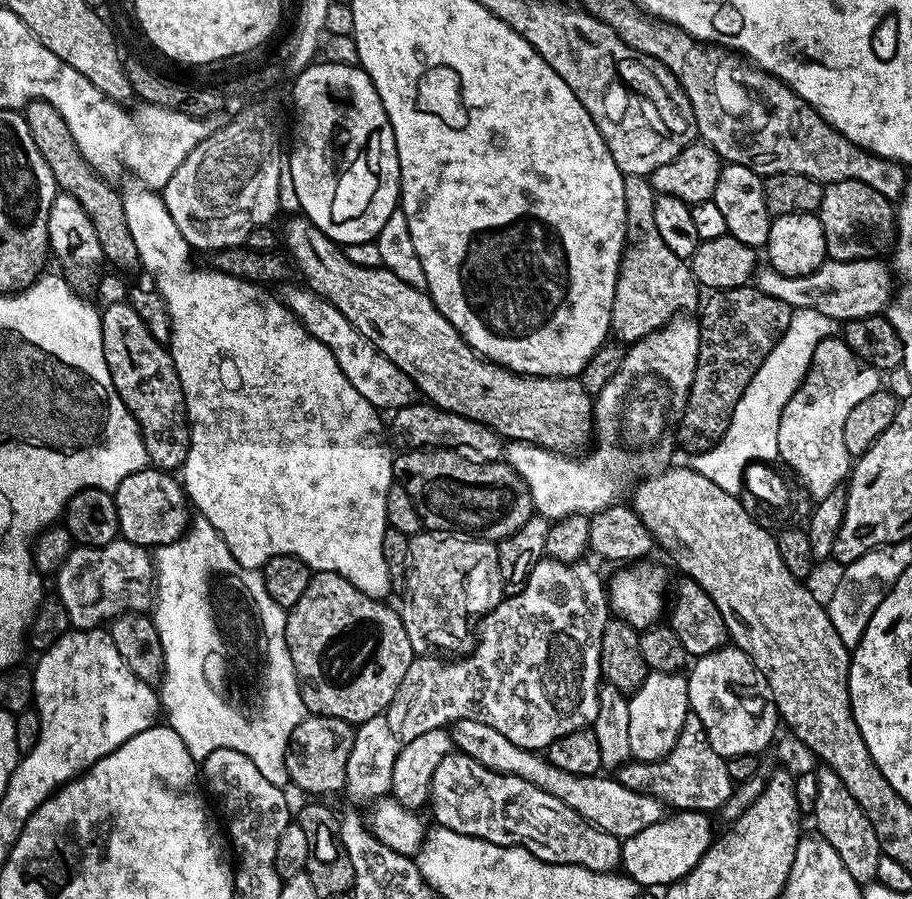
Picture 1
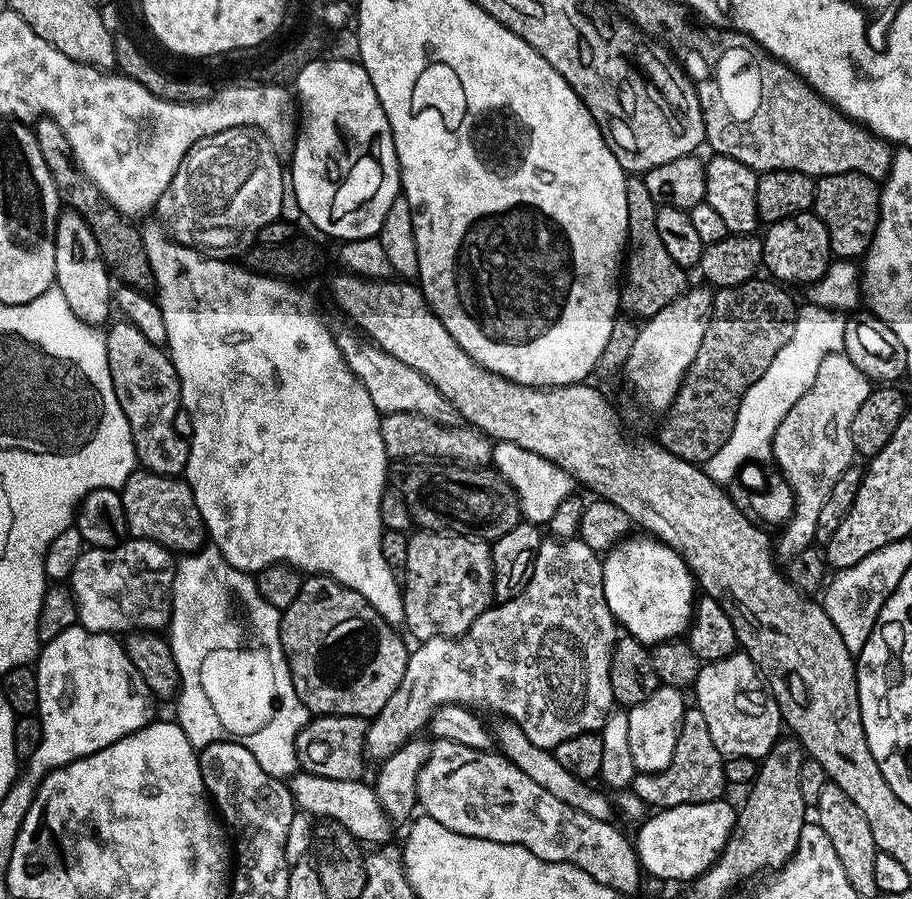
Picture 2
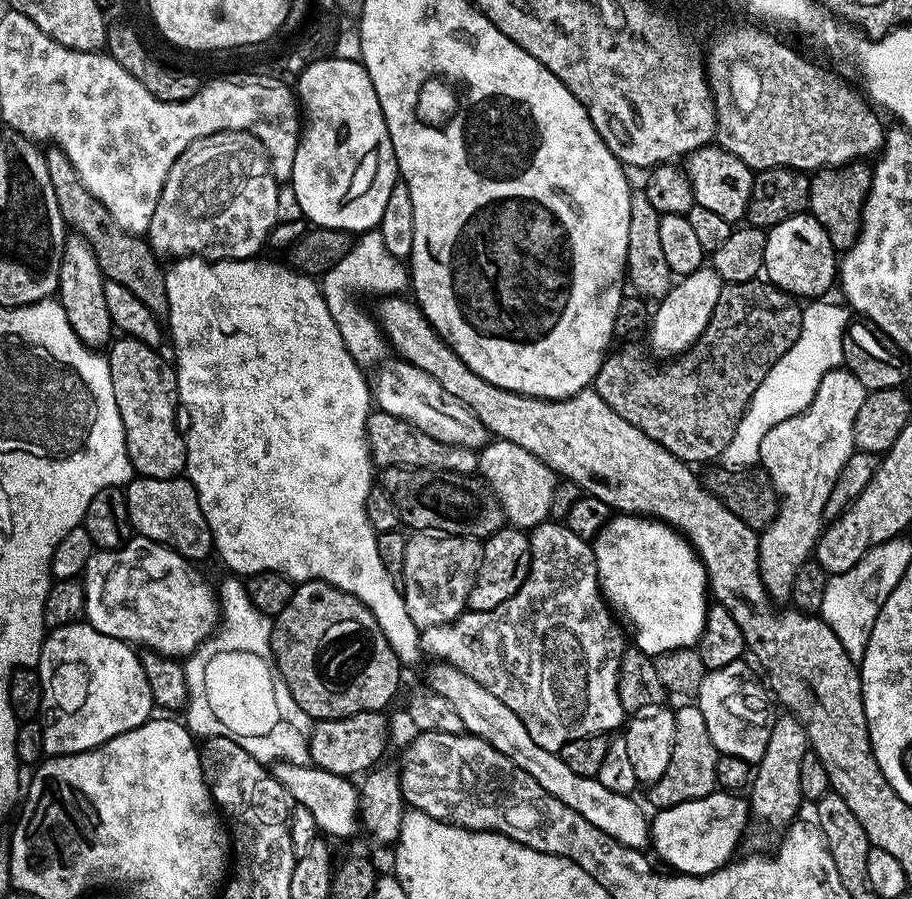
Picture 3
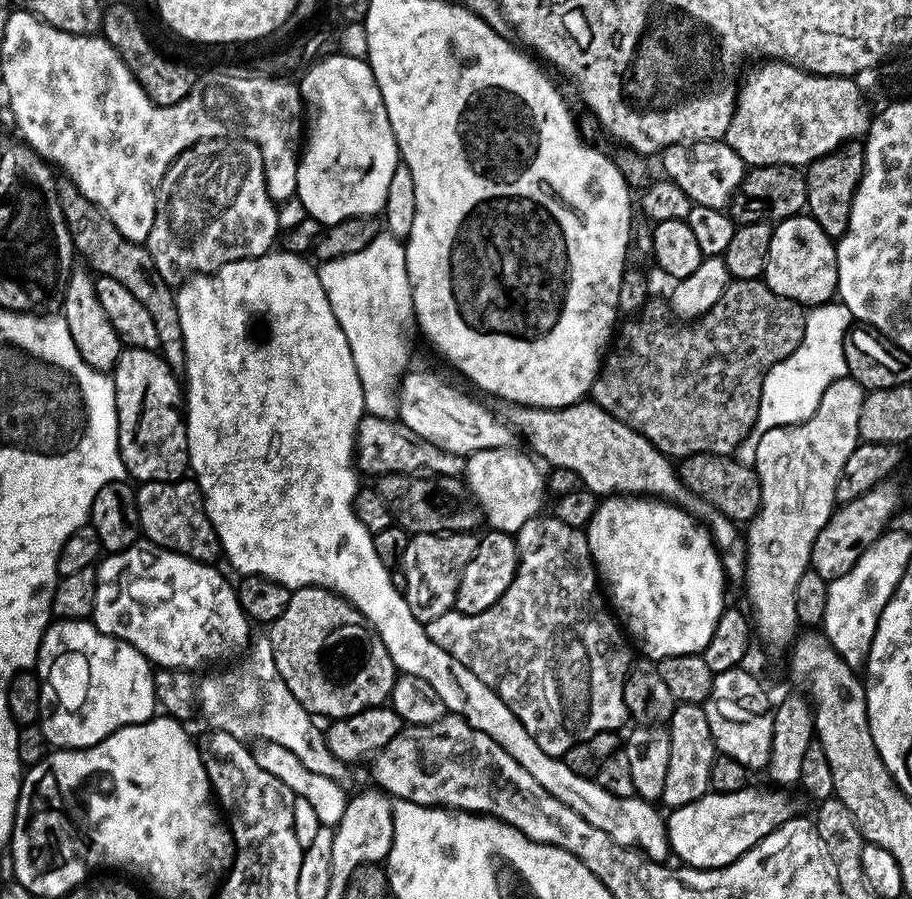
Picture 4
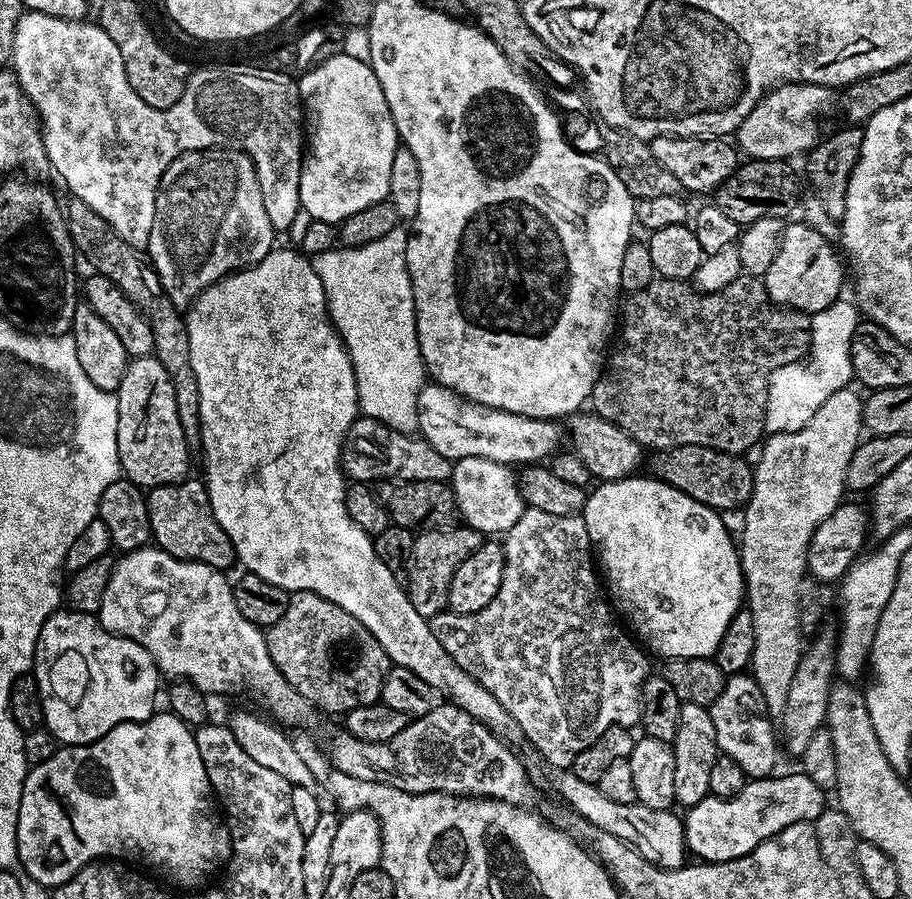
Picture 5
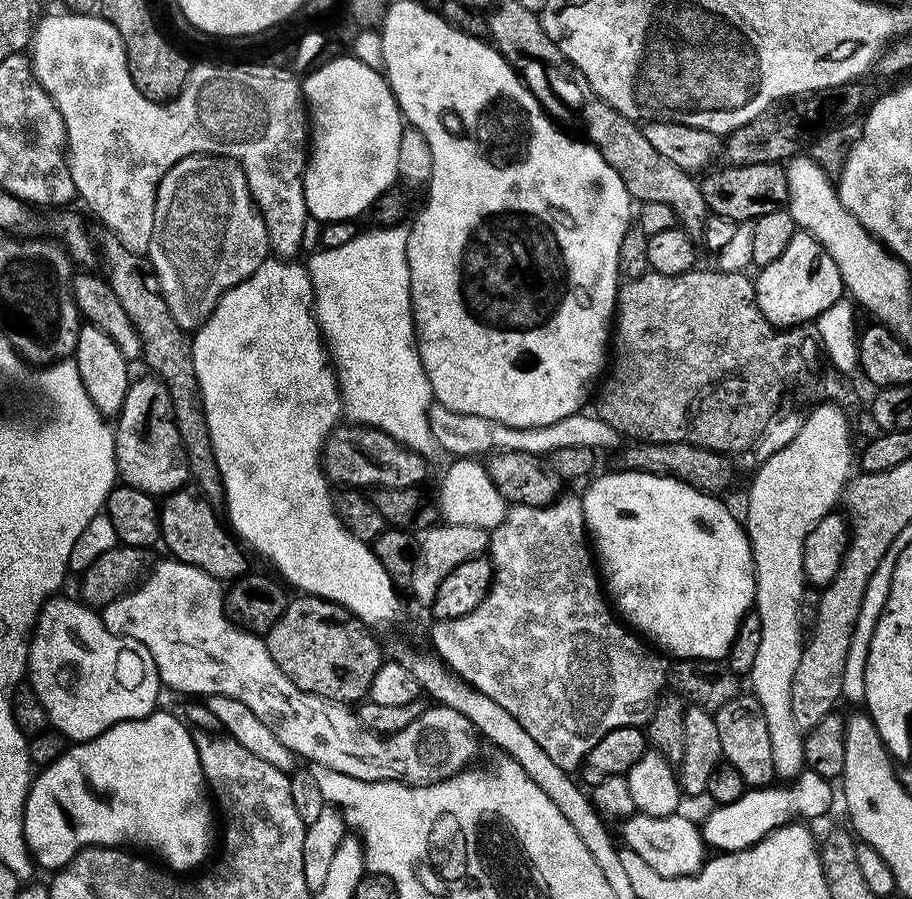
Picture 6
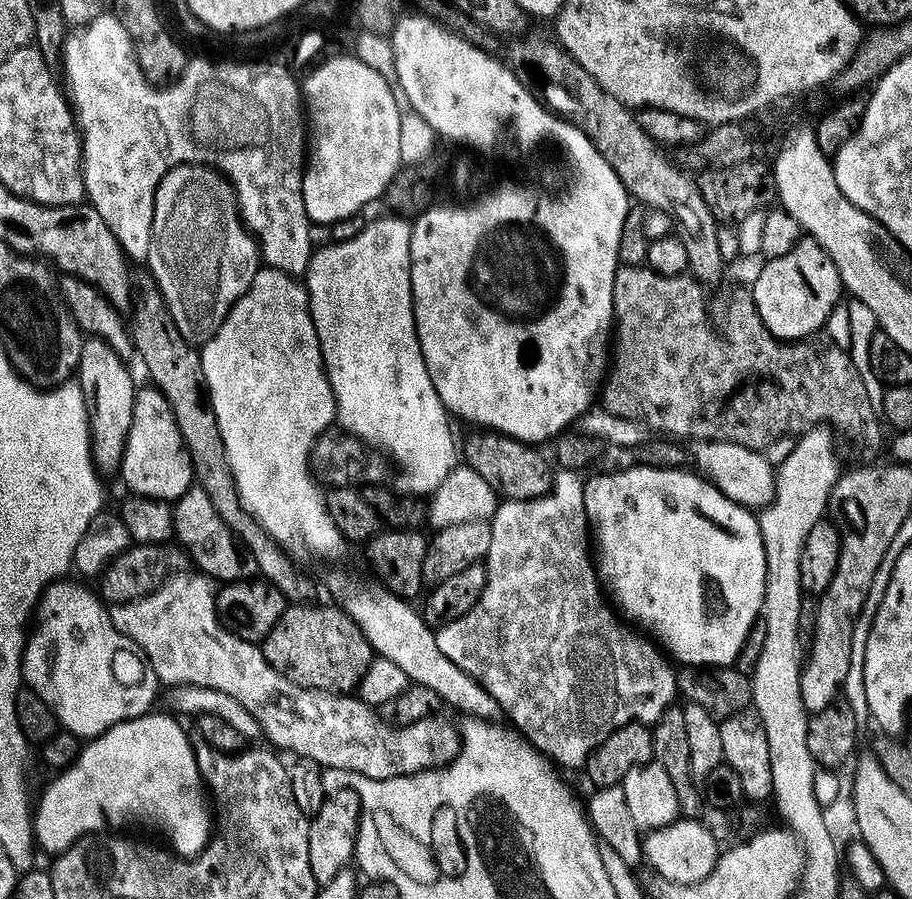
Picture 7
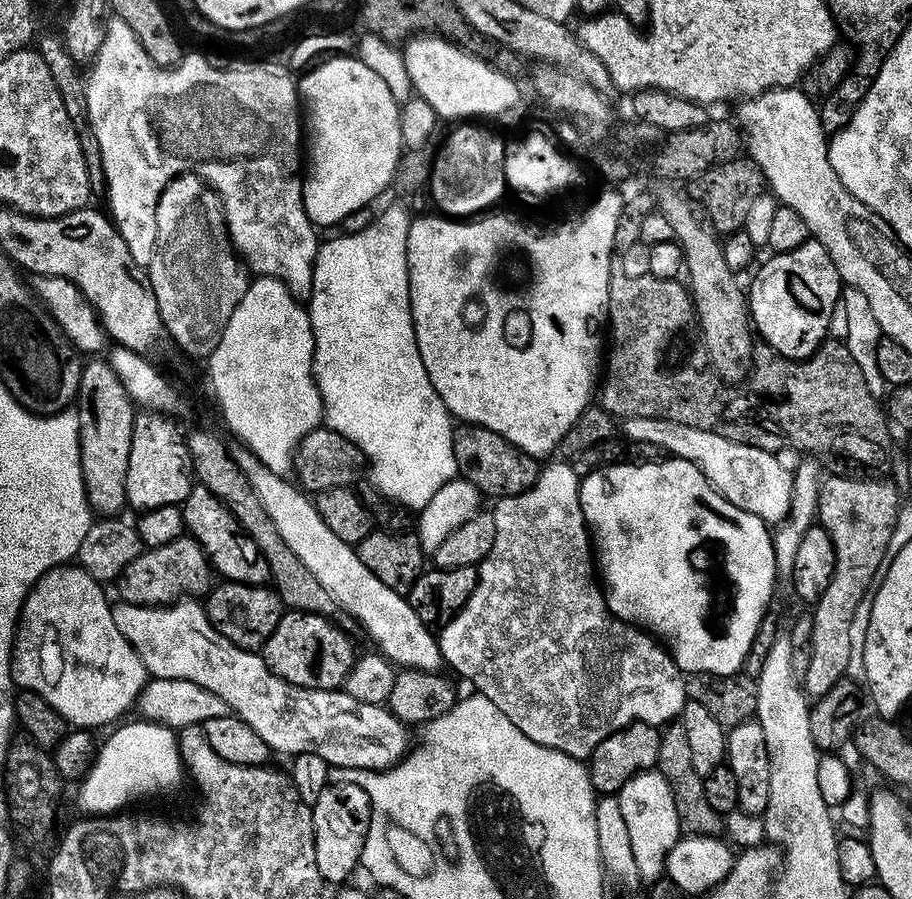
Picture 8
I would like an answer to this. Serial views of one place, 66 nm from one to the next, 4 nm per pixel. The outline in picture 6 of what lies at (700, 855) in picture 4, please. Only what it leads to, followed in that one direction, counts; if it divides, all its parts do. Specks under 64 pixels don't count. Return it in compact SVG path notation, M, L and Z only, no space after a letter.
M805 770L785 784L788 784L785 788L765 786L745 790L742 798L738 798L738 802L713 807L713 812L705 818L704 824L702 820L705 845L720 852L746 850L769 836L774 829L781 828L783 824L799 820L812 822L808 820L816 820L819 816L827 814L828 807L832 804L833 785L826 778L822 778L822 774Z

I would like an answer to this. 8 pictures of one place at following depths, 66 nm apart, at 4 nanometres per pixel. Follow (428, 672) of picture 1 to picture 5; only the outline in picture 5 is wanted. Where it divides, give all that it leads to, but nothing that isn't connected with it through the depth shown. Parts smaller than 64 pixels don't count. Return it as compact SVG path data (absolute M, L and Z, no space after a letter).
M525 507L522 518L518 518L518 522L514 522L514 526L510 526L510 530L503 533L502 543L504 545L502 586L498 590L498 594L494 594L494 602L490 602L490 606L486 606L474 614L465 616L441 614L431 617L432 632L438 638L438 642L442 642L446 654L450 654L450 658L454 658L454 662L458 666L462 666L462 670L466 670L466 674L473 676L482 687L490 690L490 694L494 694L494 698L498 698L498 702L502 702L506 714L510 714L510 718L514 718L514 722L520 728L520 736L528 739L556 767L556 770L568 770L571 769L574 758L578 754L582 754L582 750L586 750L586 746L590 746L596 739L602 738L602 734L606 734L606 730L633 726L632 724L636 726L641 723L641 692L650 677L650 670L648 670L650 656L618 623L617 617L602 591L601 581L600 584L596 581L594 545L588 536L583 515L559 516L558 514L546 514L546 510Z

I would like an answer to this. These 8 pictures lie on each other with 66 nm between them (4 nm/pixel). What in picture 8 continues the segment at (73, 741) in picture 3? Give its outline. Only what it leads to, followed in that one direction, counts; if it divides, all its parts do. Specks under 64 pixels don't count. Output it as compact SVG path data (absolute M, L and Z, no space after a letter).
M71 563L62 564L59 568L52 568L46 574L42 574L42 578L38 578L38 582L30 590L30 594L24 599L24 605L20 611L20 622L16 629L16 642L12 646L12 679L21 689L37 692L42 698L46 698L46 702L50 702L50 706L54 706L54 710L58 710L58 714L62 714L69 725L76 730L97 730L103 724L115 725L123 712L133 711L134 705L140 699L140 692L144 689L144 685L150 679L148 667L142 662L142 658L138 658L138 654L134 650L134 646L130 646L130 642L126 642L126 638L122 638L118 626L114 626L114 618L112 617L113 605L108 604L108 596L103 592L102 584L91 577L86 569L79 566L73 566Z

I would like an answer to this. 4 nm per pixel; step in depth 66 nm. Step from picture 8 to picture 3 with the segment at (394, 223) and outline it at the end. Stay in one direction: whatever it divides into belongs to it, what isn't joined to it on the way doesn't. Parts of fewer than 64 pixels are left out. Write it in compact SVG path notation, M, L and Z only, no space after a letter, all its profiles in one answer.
M378 230L365 232L353 243L350 254L342 258L322 277L322 291L326 298L326 306L342 334L342 342L346 342L348 353L361 366L375 365L385 359L386 337L371 315L368 316L356 305L352 292L377 292L383 298L389 294L400 294L409 287L410 272L405 261L399 260L390 250L386 250L386 242L382 242L382 234Z

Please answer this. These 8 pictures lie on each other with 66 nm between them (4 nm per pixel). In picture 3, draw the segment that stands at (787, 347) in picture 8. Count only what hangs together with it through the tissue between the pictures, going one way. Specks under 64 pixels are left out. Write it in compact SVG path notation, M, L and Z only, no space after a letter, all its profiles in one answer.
M802 211L786 218L786 222L767 229L767 234L763 270L767 283L797 298L820 298L834 288L838 280L838 253L826 230L811 214Z

